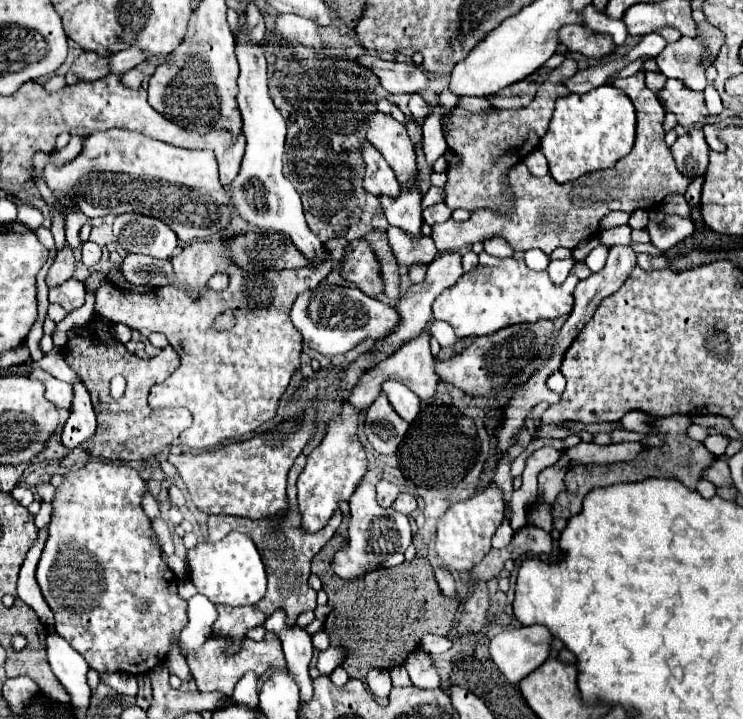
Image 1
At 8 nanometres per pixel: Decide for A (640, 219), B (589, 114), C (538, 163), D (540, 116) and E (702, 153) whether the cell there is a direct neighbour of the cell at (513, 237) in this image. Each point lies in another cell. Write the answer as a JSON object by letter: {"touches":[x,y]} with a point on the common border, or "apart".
{"A":{"touches":[640,208]},"B":{"touches":[619,158]},"C":{"touches":[531,172]},"D":{"touches":[510,193]},"E":{"touches":[676,165]}}

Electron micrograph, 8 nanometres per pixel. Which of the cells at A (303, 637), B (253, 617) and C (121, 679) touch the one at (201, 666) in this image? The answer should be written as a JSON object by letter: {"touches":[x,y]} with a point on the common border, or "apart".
{"A":{"touches":[281,645]},"B":{"touches":[221,637]},"C":"apart"}

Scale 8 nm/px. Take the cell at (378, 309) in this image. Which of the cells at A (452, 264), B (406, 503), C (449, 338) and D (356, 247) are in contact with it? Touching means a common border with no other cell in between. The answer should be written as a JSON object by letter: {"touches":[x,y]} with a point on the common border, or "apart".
{"A":{"touches":[397,324]},"B":"apart","C":"apart","D":{"touches":[364,293]}}

